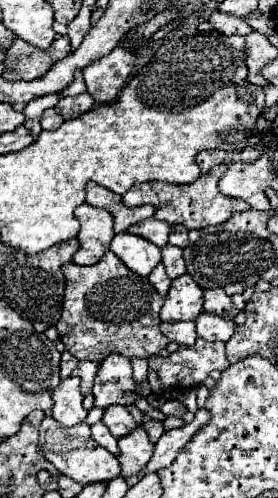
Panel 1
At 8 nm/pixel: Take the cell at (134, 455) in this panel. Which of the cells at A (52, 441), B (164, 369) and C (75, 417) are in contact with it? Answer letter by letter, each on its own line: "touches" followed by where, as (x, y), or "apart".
A: touches (120, 465)
B: apart
C: apart

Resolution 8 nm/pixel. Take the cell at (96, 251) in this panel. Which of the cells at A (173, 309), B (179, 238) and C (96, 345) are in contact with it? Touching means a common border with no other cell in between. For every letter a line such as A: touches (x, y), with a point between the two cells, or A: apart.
A: apart
B: apart
C: touches (90, 264)

